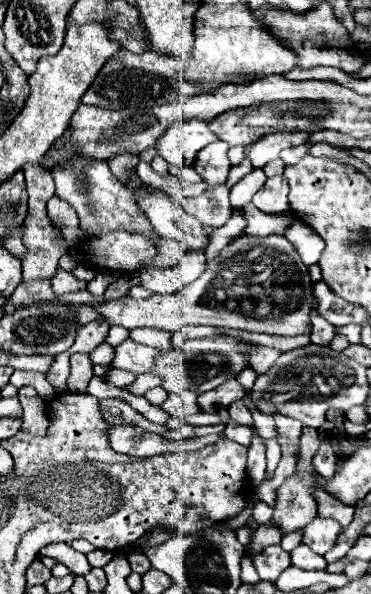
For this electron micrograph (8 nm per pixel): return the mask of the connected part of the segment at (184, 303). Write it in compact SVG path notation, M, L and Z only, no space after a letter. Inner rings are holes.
M276 234L266 238L234 238L220 252L220 256L208 264L206 272L198 280L174 294L154 294L144 300L122 296L118 300L82 306L96 310L98 318L106 320L110 326L124 326L126 330L158 328L176 332L186 326L186 322L194 322L244 330L252 328L254 332L264 332L266 328L274 328L274 332L292 332L278 336L298 336L312 332L312 280L308 276L308 268L302 264L292 244L284 236ZM232 300L238 302L238 308L226 306Z

